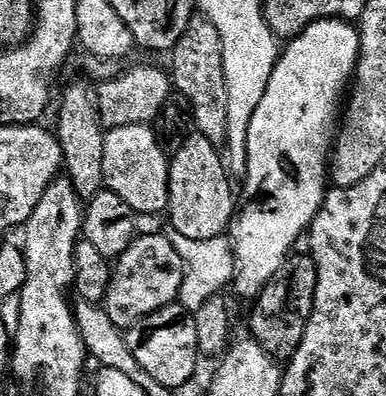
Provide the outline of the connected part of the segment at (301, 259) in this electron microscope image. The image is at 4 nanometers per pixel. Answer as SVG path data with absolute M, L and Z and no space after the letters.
M292 254L273 273L273 277L255 296L251 311L250 338L256 339L276 361L290 360L305 337L309 317L313 313L313 301L317 293L317 265L310 254Z

